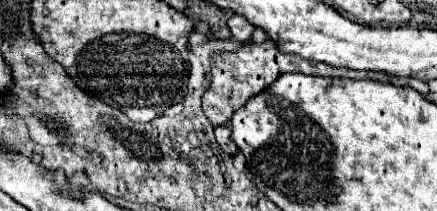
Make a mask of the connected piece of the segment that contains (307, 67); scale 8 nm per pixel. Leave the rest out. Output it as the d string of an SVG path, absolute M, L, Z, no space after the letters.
M267 39L261 45L245 43L239 53L217 53L211 61L211 85L203 93L203 113L213 125L227 125L231 121L231 115L253 95L267 89L281 73L287 71L299 71L305 75L321 75L321 77L347 77L347 79L373 79L383 83L395 83L395 79L387 79L387 75L363 75L363 71L347 71L347 69L335 69L327 63L319 61L307 61L297 55L285 55L281 53L271 39Z

